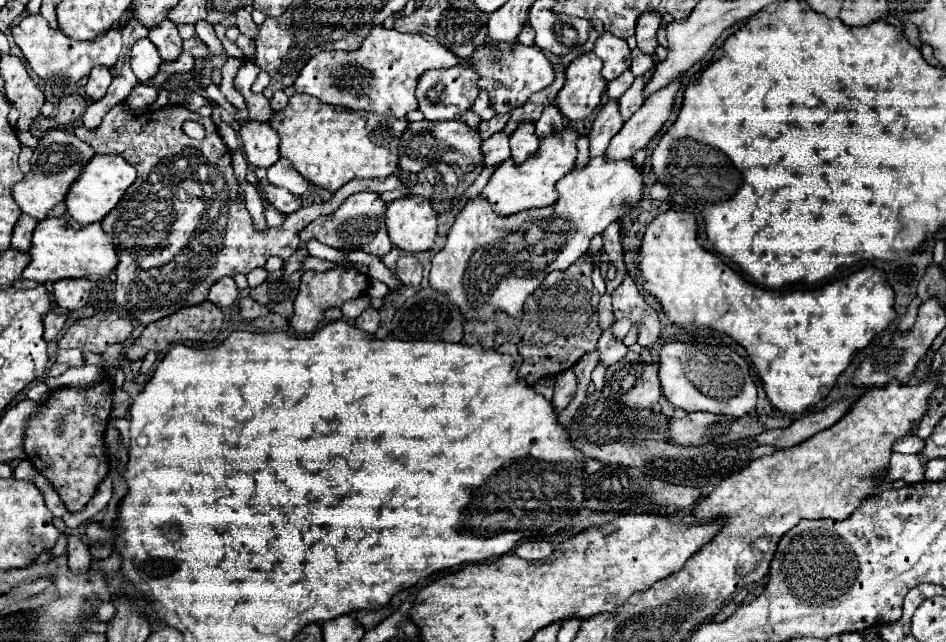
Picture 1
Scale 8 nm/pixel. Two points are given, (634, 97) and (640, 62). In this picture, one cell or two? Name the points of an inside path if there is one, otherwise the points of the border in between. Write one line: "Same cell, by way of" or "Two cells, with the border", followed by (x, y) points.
Two cells, with the border (635, 77), (644, 75), (646, 74), (646, 72), (648, 72), (648, 70), (651, 70), (653, 67), (655, 67)

